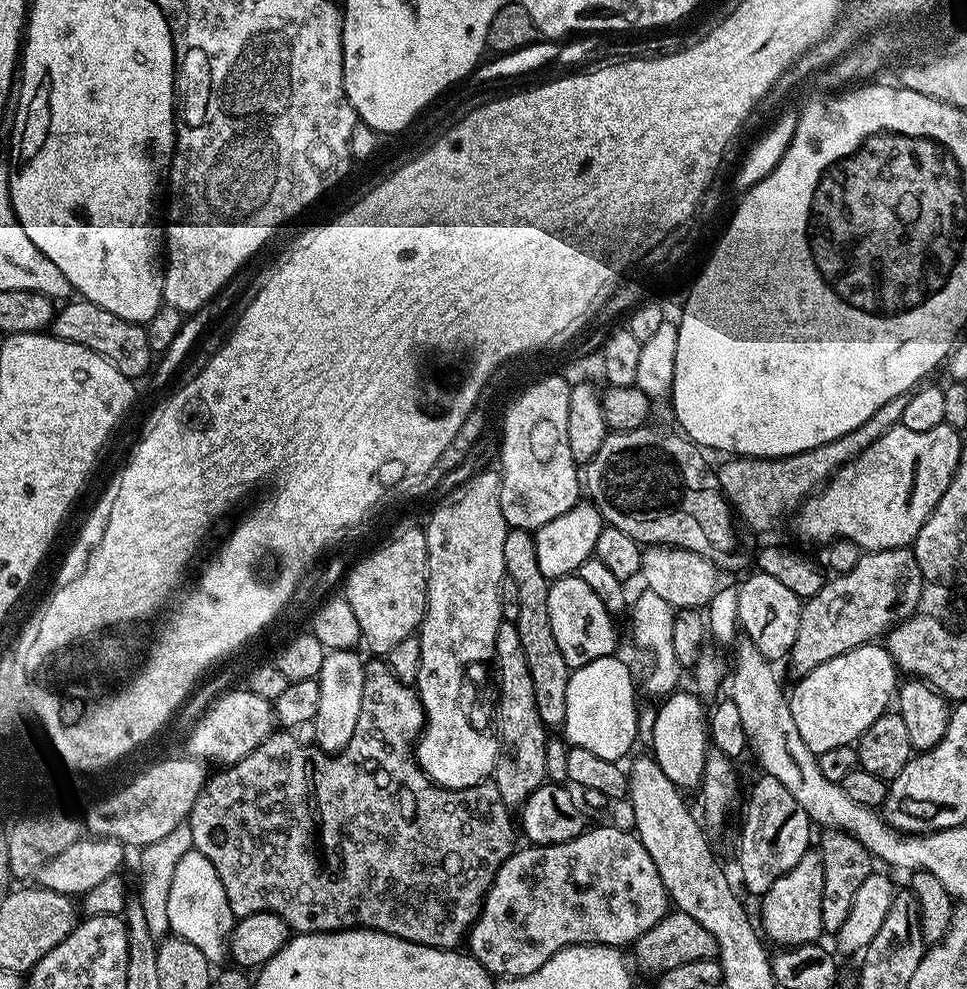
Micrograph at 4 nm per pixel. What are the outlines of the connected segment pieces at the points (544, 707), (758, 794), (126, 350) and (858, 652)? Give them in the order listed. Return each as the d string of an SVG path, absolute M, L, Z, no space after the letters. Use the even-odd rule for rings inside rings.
M544 577L520 588L518 618L514 623L522 642L522 654L526 654L526 666L530 666L530 678L534 681L534 706L538 710L538 718L544 723L545 729L556 730L566 718L566 688L570 669L566 658L562 658L562 650L558 650L554 630L550 630L549 583Z
M761 775L759 779L748 796L748 809L744 812L744 825L740 828L740 880L744 883L745 890L753 892L756 898L763 897L764 893L770 890L770 886L774 886L774 882L778 882L778 878L786 874L786 870L794 870L794 866L802 862L802 858L810 850L811 844L808 843L811 842L814 831L814 825L808 819L806 810L798 806L790 790L786 790L786 786L778 782L778 778Z
M72 298L57 311L56 317L52 319L50 332L60 340L86 346L86 350L94 350L112 363L123 376L137 378L136 376L142 375L144 371L148 372L154 364L148 330L145 325L118 318L118 314L110 314L110 310L102 310L102 306L94 302Z
M876 642L846 650L846 654L814 666L810 674L795 681L788 696L790 714L794 714L794 726L798 726L802 742L817 754L834 750L834 746L855 745L860 735L889 711L888 703L893 703L898 692L896 676L898 669L887 647Z

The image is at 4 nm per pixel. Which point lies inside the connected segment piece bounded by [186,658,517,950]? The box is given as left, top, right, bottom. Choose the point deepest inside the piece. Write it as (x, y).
(364, 838)

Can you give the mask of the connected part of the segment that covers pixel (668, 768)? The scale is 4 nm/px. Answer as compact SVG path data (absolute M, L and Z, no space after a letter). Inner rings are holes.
M678 690L661 701L651 726L652 755L665 771L666 778L681 790L697 789L704 777L705 760L710 751L707 727L707 709L699 695Z

